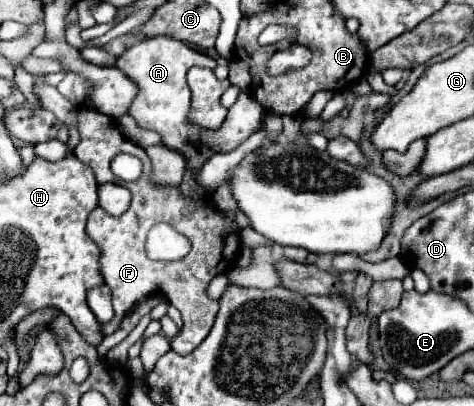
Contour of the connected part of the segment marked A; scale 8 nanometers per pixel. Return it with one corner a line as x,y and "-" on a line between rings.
167,36
145,38
143,42
127,48
117,58
115,66
121,68
139,86
139,94
129,108
129,114
135,118
135,122
141,128
159,132
163,136
163,146
177,150
187,158
187,172
185,172
185,178
181,182
181,192
189,198
199,200
199,202
205,200
207,192
195,182
195,174
213,154
231,152
245,138
249,138
253,132
257,132
261,118
263,118
263,106
259,106
255,96
248,90
243,90
237,98
237,102
229,108
229,114
223,122
223,128
201,130
201,128
193,126
187,118
187,112
191,106
191,96
189,96
189,88
187,88
187,80
185,80
187,70
191,66
203,66
203,68
215,70
217,62
211,56
197,52
195,48
191,48
183,42
177,42
173,38
167,38

